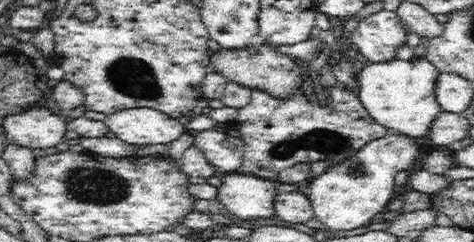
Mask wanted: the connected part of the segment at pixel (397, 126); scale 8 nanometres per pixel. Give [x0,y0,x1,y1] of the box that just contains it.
[357,51,441,139]

